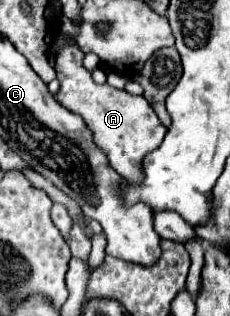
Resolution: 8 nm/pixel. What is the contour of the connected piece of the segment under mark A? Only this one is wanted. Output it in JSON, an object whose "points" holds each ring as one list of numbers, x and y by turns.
{"points":[[63,46,57,54,57,80,61,88,57,92,57,102,67,106,67,110,83,116,87,126,93,130,95,144,107,154,109,164,129,182,141,182,141,162,145,154,163,142,167,128,161,124,157,114,145,96,133,96,125,90,111,86,99,86,93,82,89,70,83,66,83,52,79,46]]}

